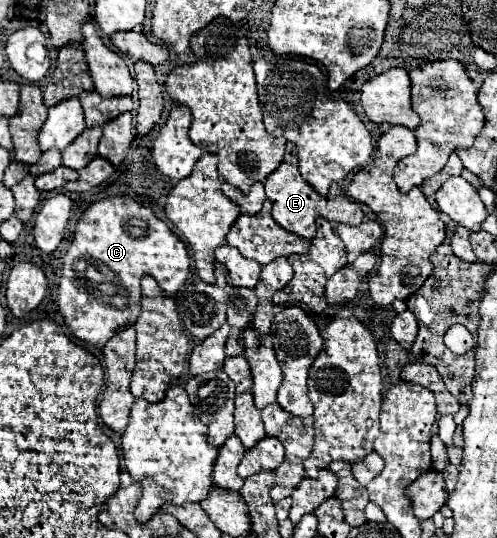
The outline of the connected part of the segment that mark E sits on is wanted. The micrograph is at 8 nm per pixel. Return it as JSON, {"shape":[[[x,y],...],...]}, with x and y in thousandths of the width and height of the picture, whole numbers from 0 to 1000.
{"shape":[[[571,286],[571,297],[575,294],[579,294],[579,301],[592,301],[592,305],[569,299],[551,316],[551,323],[539,323],[539,331],[531,335],[535,364],[547,375],[547,405],[567,424],[575,424],[579,431],[592,431],[600,439],[604,435],[628,435],[628,442],[632,442],[640,401],[660,405],[664,413],[688,413],[688,416],[704,416],[704,420],[720,420],[732,409],[732,394],[728,394],[724,379],[716,372],[708,372],[700,361],[692,361],[680,342],[664,346],[660,364],[644,364],[620,338],[612,338],[612,331],[604,331],[604,320],[600,320],[600,309],[596,309],[600,305],[596,286],[592,286],[592,294]]]}

